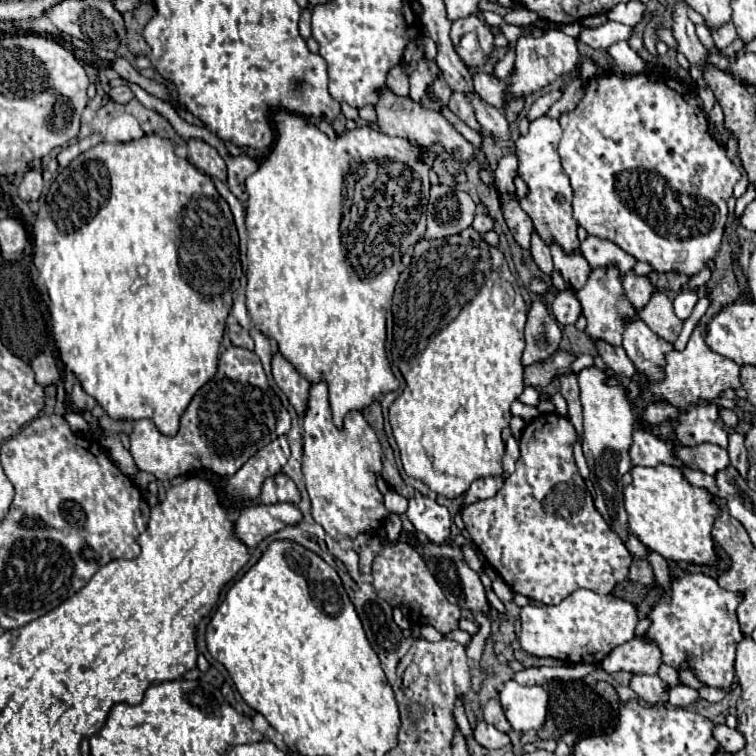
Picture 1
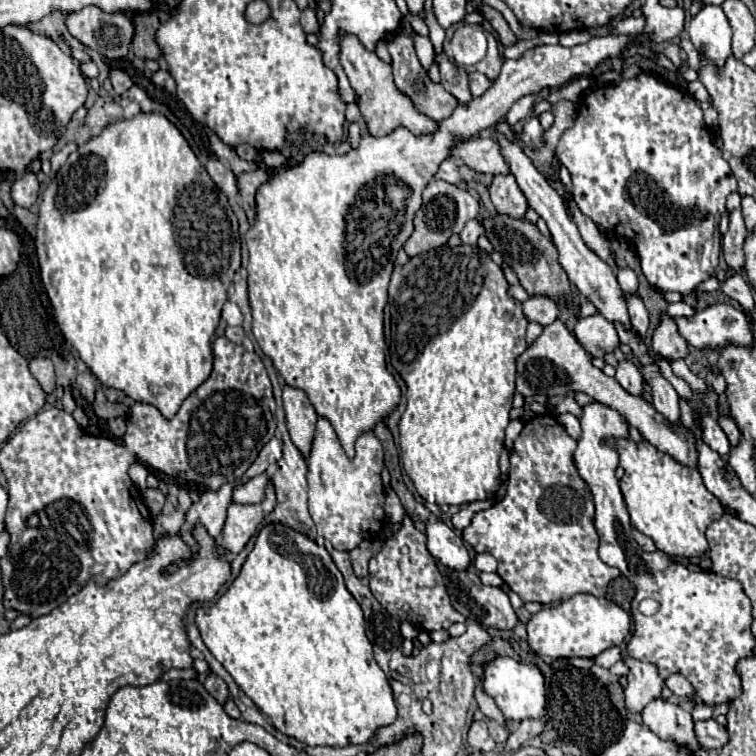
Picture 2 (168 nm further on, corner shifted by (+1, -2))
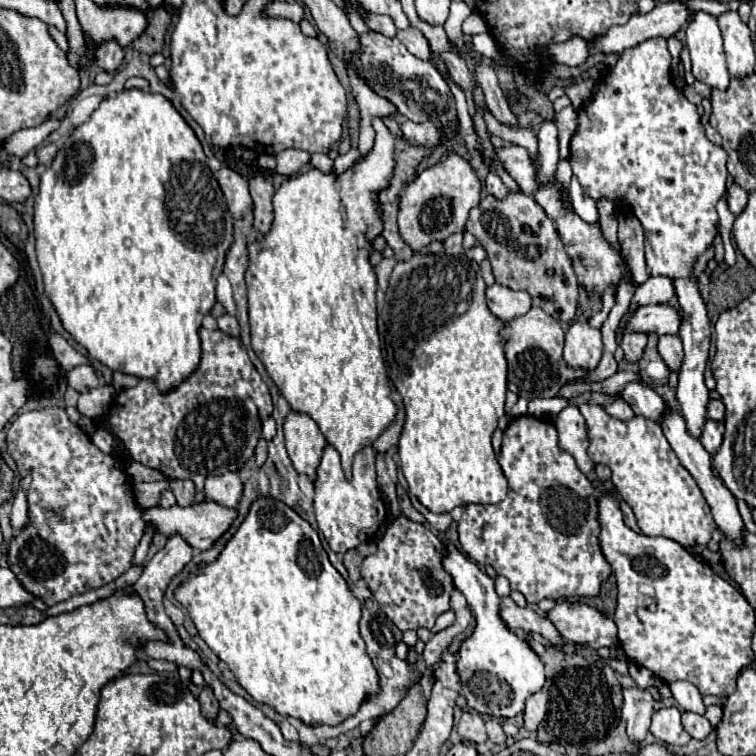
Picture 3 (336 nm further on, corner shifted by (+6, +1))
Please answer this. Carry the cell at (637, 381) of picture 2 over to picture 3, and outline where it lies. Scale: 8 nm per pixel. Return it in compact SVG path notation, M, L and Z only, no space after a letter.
M631 381L625 385L625 389L621 391L623 401L627 401L631 405L631 409L635 411L635 415L643 415L647 419L659 421L659 417L665 413L665 401L647 385L643 385L641 381Z

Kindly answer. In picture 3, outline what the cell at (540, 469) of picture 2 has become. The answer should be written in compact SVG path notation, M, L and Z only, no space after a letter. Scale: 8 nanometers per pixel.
M525 415L525 417L517 417L509 423L509 427L503 433L503 445L501 445L501 453L499 453L499 465L507 477L509 483L509 491L507 497L497 503L497 505L467 505L461 519L459 519L459 541L463 551L481 567L483 565L493 565L493 569L507 577L511 583L511 589L517 589L525 595L527 603L537 603L541 599L567 599L567 597L595 597L599 593L601 583L611 575L611 565L605 561L605 557L601 555L601 547L597 543L597 535L599 535L599 523L597 523L597 497L595 497L595 487L593 483L579 471L575 457L571 453L567 453L565 449L559 447L559 435L557 429L551 423L545 423L537 417Z

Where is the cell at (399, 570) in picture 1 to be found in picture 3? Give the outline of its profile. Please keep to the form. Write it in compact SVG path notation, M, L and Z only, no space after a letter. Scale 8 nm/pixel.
M397 517L379 541L375 555L363 559L361 577L385 615L401 629L431 629L437 617L449 611L453 579L441 567L441 541L427 527L407 517Z

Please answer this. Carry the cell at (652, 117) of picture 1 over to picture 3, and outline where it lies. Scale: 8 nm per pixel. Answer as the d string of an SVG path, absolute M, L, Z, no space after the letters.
M661 37L645 41L621 55L617 65L611 67L609 75L597 87L593 99L579 109L577 129L569 145L569 163L573 175L583 187L585 197L591 197L595 201L607 199L615 203L621 211L629 209L641 221L641 227L645 231L645 261L649 267L649 275L667 277L673 281L675 295L685 315L685 327L681 327L679 335L683 341L685 359L679 371L677 399L681 403L691 437L699 439L707 421L709 403L709 389L705 387L703 373L709 359L711 325L707 319L705 301L697 287L695 263L713 243L717 233L719 217L715 205L725 195L727 151L705 137L697 107L689 103L681 91L675 89L669 77L669 65L663 63L671 63L671 55L667 51L667 41Z

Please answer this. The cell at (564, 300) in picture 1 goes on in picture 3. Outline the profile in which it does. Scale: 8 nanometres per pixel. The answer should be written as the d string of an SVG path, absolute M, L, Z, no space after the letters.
M499 283L487 289L487 303L489 309L503 321L513 321L533 307L531 295L527 291L513 291Z

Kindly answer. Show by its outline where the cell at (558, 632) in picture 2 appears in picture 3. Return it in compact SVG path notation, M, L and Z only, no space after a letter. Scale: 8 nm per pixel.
M559 599L545 617L555 623L563 645L573 643L577 647L599 649L617 643L615 621L587 603Z

